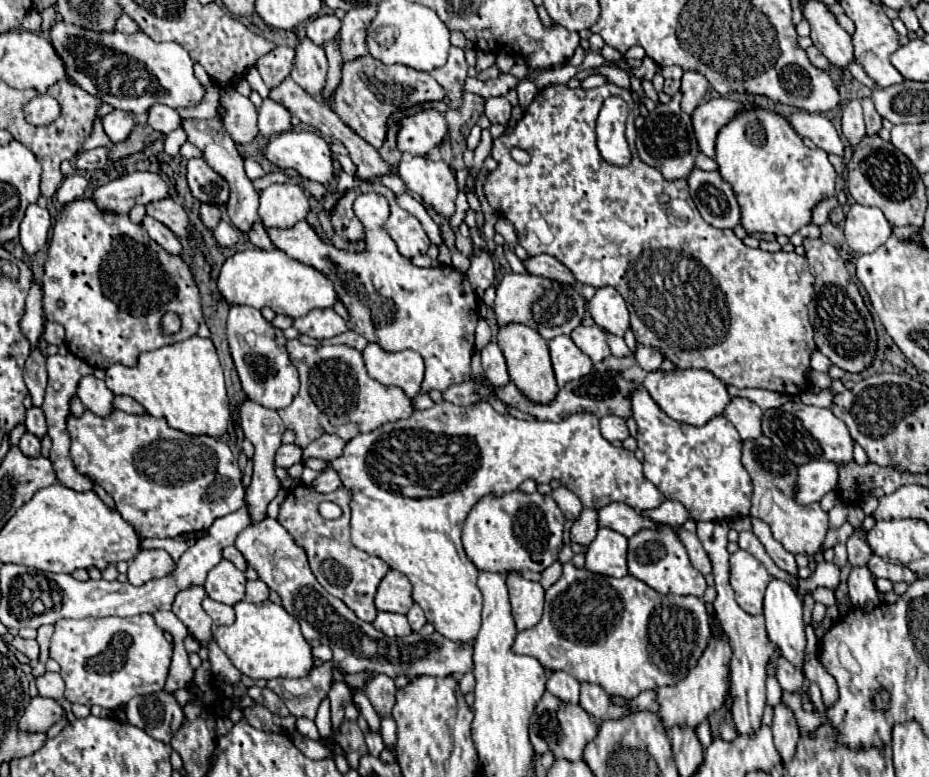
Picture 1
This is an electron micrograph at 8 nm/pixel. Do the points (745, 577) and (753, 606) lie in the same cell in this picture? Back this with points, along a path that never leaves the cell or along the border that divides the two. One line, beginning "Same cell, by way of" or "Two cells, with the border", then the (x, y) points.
Same cell, by way of (746, 592)

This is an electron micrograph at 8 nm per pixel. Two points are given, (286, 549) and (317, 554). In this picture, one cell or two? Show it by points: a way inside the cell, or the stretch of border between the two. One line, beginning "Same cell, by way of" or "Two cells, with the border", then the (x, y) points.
Two cells, with the border (277, 519), (280, 525), (283, 525), (284, 529), (291, 533), (292, 539), (305, 550), (314, 577), (316, 577), (320, 585), (328, 593)

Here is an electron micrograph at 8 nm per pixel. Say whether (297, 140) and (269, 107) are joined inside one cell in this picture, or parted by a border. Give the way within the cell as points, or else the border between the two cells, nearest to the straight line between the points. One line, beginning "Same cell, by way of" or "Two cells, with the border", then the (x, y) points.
Two cells, with the border (267, 138), (271, 137), (272, 135), (279, 135), (280, 133), (284, 133), (284, 131), (290, 131), (290, 129), (293, 129)

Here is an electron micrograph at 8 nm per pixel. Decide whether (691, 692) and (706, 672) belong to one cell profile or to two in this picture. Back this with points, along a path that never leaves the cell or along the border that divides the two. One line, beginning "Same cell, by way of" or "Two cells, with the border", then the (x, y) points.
Same cell, by way of (697, 682)

